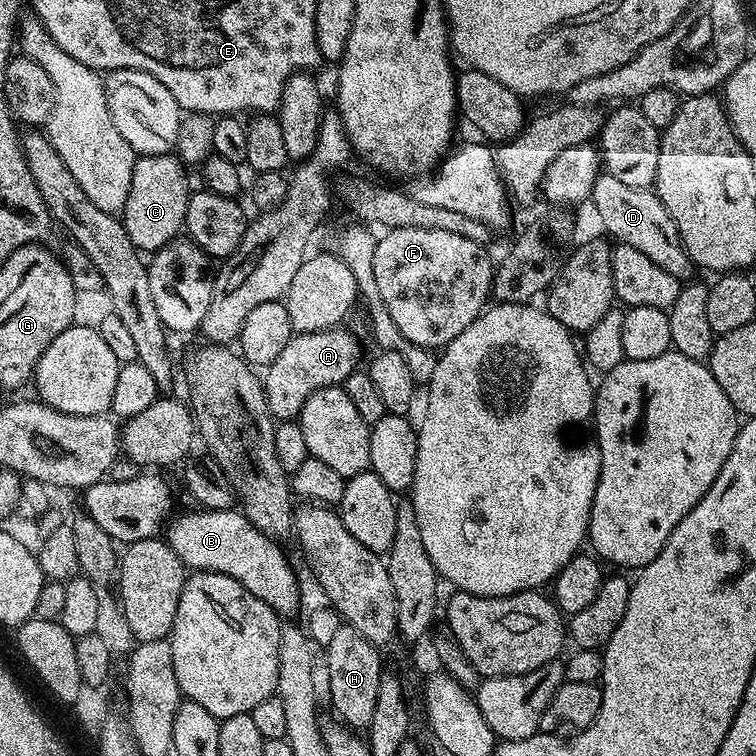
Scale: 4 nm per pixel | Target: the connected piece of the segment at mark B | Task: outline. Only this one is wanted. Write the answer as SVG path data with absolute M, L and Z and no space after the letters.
M232 508L218 510L217 512L195 511L188 512L185 516L178 517L179 515L177 515L166 528L166 542L172 547L174 554L178 554L178 558L183 562L185 569L226 574L242 586L246 586L246 590L250 590L250 594L254 594L254 598L266 602L266 606L273 608L277 616L292 618L292 615L300 608L300 584L296 581L295 570L288 565L287 554L276 545L279 543L262 530L258 530L258 526L250 523L243 511L233 510Z

